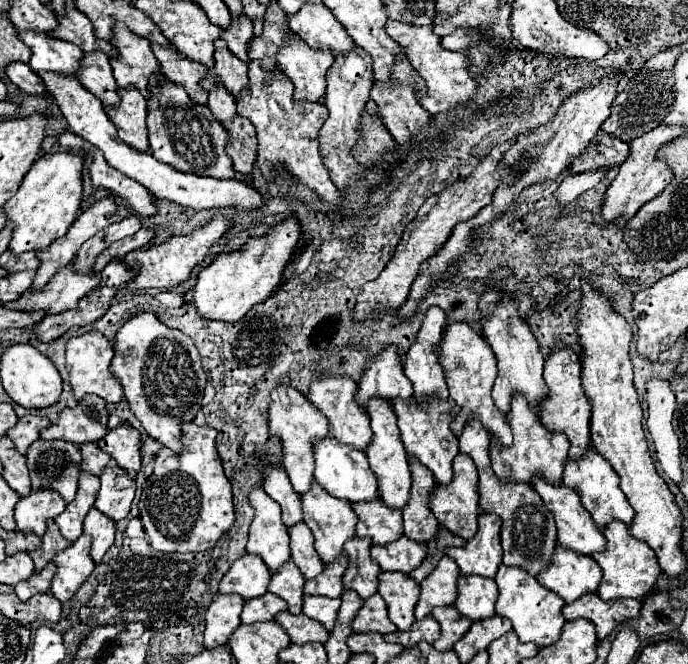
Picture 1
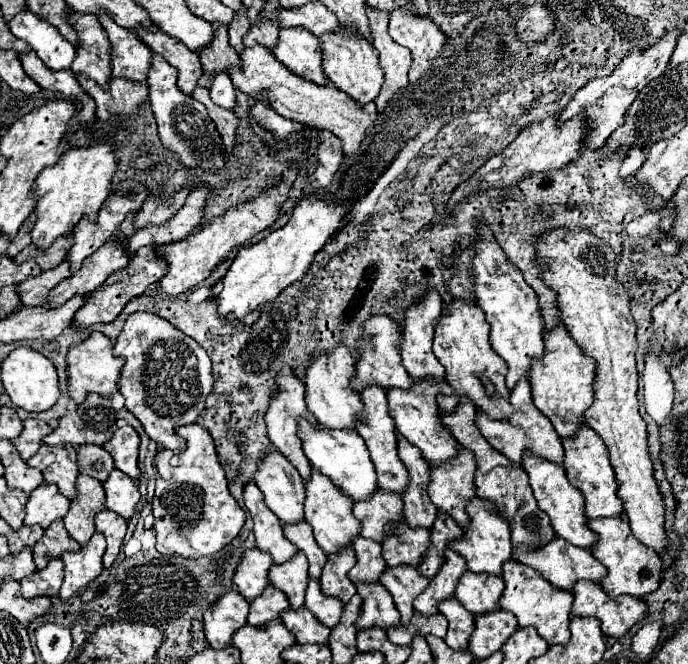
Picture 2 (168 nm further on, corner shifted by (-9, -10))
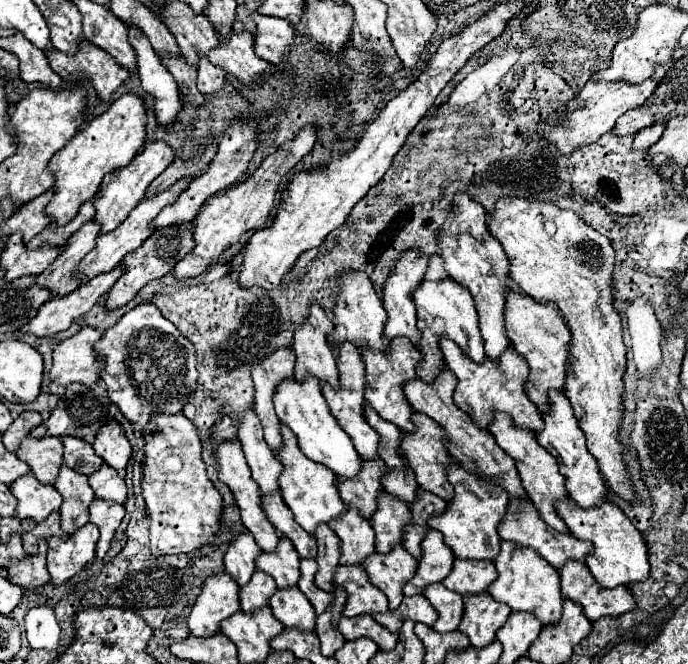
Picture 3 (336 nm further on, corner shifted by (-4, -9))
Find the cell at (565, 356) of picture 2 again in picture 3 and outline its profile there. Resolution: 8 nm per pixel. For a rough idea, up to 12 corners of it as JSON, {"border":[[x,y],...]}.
{"border":[[506,291],[504,321],[526,359],[528,397],[564,389],[570,331],[552,303]]}

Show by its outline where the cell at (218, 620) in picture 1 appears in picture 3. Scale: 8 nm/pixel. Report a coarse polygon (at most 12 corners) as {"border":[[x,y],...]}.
{"border":[[226,575],[204,579],[190,611],[190,633],[218,633],[240,611],[240,587]]}

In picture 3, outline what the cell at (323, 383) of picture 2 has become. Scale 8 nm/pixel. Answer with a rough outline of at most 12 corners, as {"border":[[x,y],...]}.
{"border":[[318,303],[294,331],[294,375],[338,387],[332,321]]}

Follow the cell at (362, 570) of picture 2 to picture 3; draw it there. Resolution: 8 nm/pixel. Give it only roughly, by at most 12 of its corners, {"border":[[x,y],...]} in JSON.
{"border":[[346,507],[328,525],[340,539],[340,565],[374,553],[374,531]]}

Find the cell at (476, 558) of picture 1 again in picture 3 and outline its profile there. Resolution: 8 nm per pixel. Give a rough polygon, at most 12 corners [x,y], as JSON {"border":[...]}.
{"border":[[448,465],[454,497],[428,525],[458,559],[496,559],[506,489]]}

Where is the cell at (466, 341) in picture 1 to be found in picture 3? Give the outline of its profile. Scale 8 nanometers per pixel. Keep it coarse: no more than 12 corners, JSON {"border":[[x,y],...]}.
{"border":[[450,277],[422,279],[412,299],[422,339],[418,377],[446,367],[440,337],[486,359],[476,307]]}

